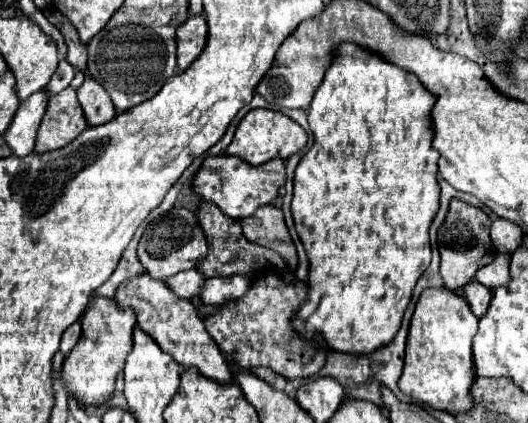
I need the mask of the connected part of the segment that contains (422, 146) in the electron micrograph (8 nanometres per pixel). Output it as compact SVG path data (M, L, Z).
M340 44L334 54L334 62L328 68L324 82L314 94L314 100L308 110L308 124L314 134L312 148L302 156L300 164L296 166L294 176L294 198L292 198L292 216L296 224L296 232L304 244L304 250L310 260L310 272L308 272L308 296L306 302L296 310L294 330L304 336L306 340L314 340L316 336L322 338L322 344L326 350L342 352L342 354L370 354L386 344L390 344L400 330L400 322L404 316L404 310L412 298L412 290L418 282L418 278L424 274L424 270L430 264L430 240L428 240L428 228L432 224L434 214L438 212L438 196L440 186L436 180L438 172L438 152L432 148L432 128L430 128L430 108L432 102L436 102L436 96L422 88L420 80L404 68L398 68L394 64L386 64L380 56L372 54L366 48L360 48L358 44Z

